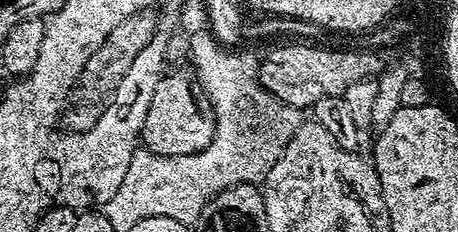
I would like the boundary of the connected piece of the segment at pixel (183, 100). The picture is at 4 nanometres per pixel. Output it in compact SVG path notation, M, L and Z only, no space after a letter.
M173 71L173 79L163 75L156 80L153 99L149 99L149 111L141 130L142 148L157 155L176 157L199 153L210 143L215 134L215 122L195 106L195 90L193 83L179 79L179 71Z

